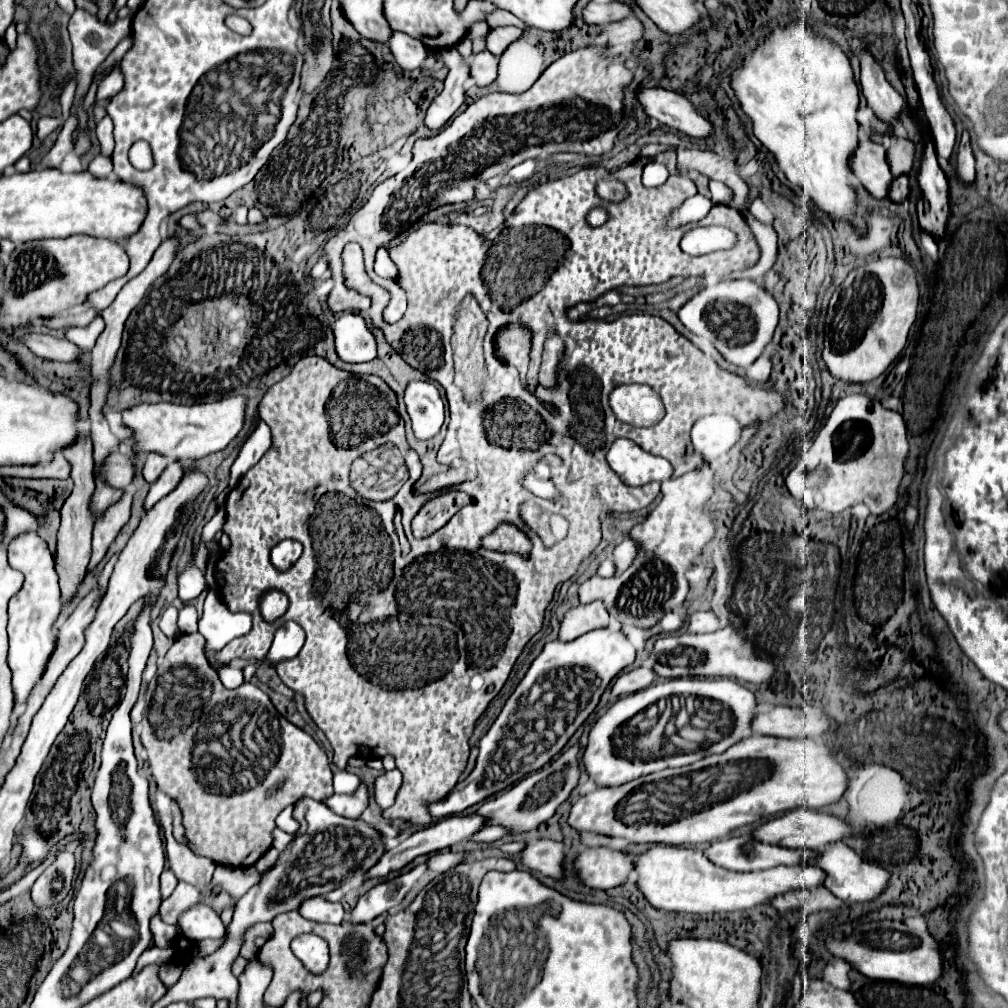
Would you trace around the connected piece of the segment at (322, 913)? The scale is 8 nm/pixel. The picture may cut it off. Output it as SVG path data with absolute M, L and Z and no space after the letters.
M320 896L304 900L304 904L298 910L304 918L316 920L316 922L328 922L328 924L340 924L344 922L344 908L340 902L326 902Z

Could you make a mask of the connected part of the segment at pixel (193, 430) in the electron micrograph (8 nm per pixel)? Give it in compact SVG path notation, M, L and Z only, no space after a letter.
M230 396L210 404L138 404L122 412L122 422L130 430L132 438L132 452L156 452L176 462L186 460L200 460L212 452L224 450L232 438L238 434L244 422L244 396Z

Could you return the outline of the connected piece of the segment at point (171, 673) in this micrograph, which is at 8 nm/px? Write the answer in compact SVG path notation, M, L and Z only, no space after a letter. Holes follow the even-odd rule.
M198 632L196 634L180 634L176 638L176 642L172 644L172 648L168 650L168 654L164 656L164 662L162 662L162 666L158 670L154 694L152 694L152 698L150 698L148 706L146 706L146 714L144 714L144 720L142 720L142 744L148 750L150 770L152 770L152 776L156 780L158 788L180 806L184 838L188 840L190 850L194 850L198 856L210 858L216 864L238 866L238 868L240 866L252 866L272 846L272 830L276 828L274 820L286 806L292 806L302 796L310 796L314 800L322 800L324 796L332 794L332 770L330 770L330 764L328 764L328 758L326 758L324 750L314 742L312 736L308 736L304 730L296 728L282 714L278 714L278 710L274 710L270 698L258 686L254 686L250 680L244 680L244 684L240 688L236 688L236 690L224 688L220 678L218 678L218 674L214 672L214 668L208 664L206 656L204 656L204 638ZM218 704L228 704L228 710L216 710Z

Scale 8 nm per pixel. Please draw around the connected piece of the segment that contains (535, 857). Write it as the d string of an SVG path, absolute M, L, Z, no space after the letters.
M554 840L528 842L526 848L520 852L522 866L556 880L562 876L562 858L564 858L564 844Z

